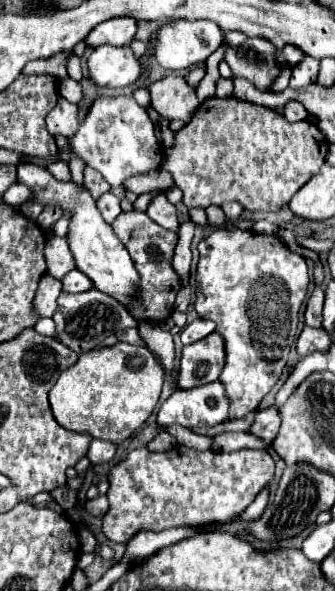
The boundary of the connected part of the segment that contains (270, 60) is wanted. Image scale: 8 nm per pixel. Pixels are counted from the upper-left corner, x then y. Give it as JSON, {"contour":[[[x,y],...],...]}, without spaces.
{"contour":[[[226,38],[222,40],[226,46],[224,60],[232,68],[234,76],[250,80],[256,88],[268,88],[274,78],[278,78],[280,68],[274,62],[274,46],[264,42],[262,38],[250,38],[242,46],[230,46]]]}

